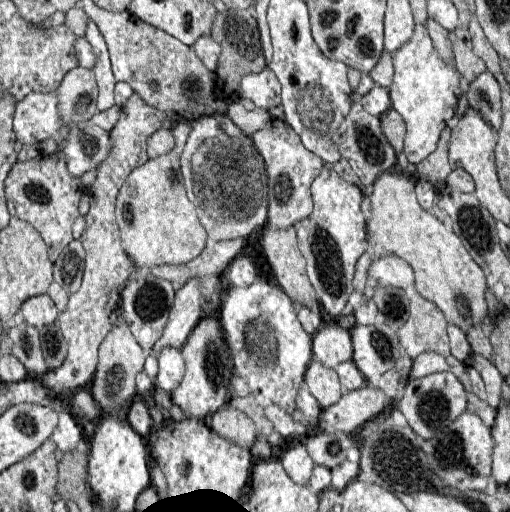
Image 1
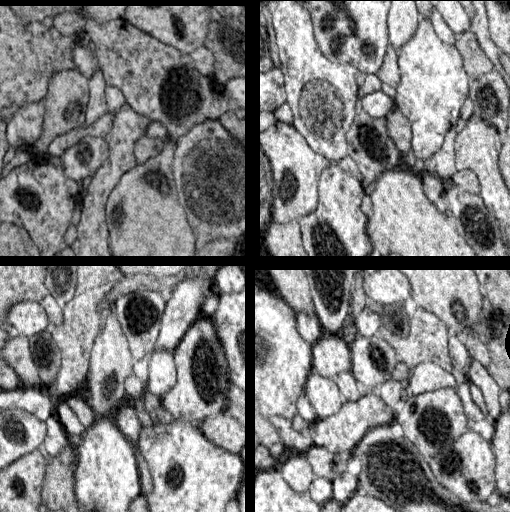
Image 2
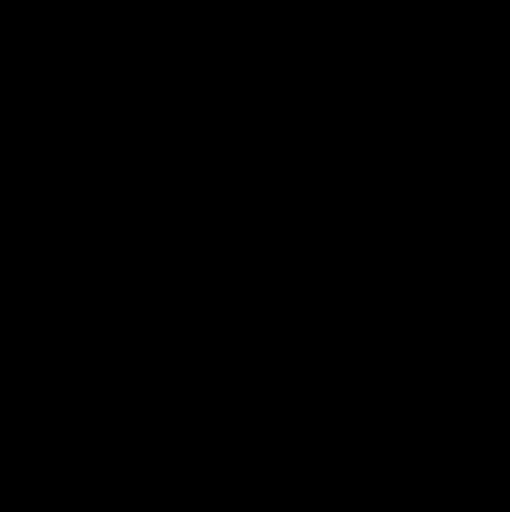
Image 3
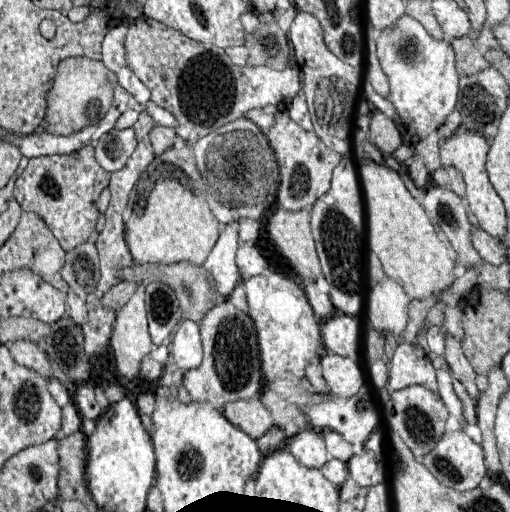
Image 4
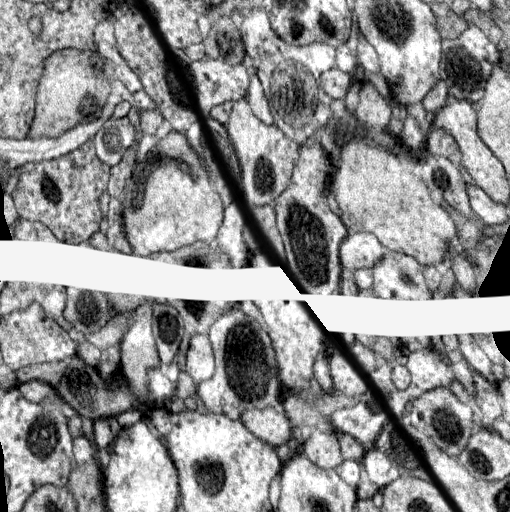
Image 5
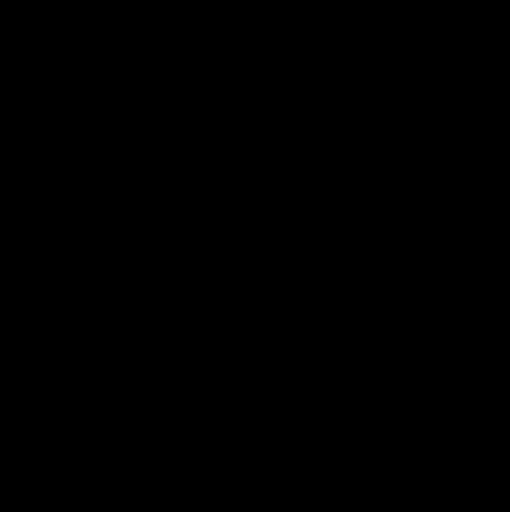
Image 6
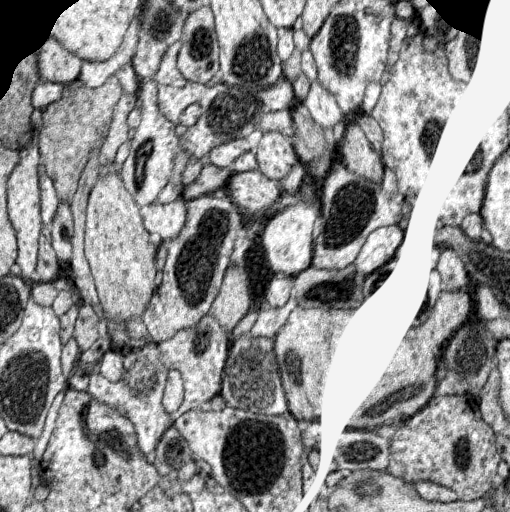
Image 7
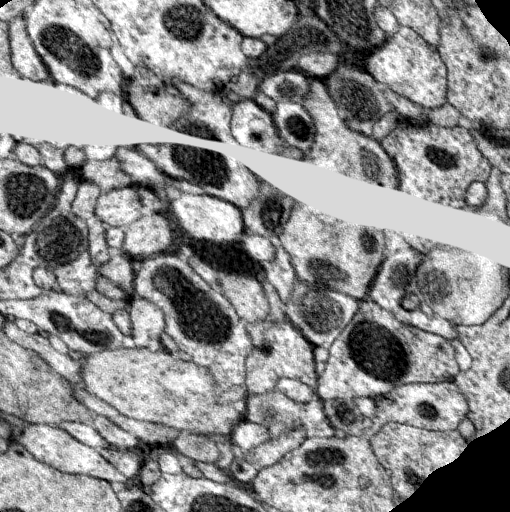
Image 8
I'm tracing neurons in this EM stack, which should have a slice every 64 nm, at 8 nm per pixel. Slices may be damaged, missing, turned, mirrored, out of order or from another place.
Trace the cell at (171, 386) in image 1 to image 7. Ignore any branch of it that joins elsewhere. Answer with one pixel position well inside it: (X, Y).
(380, 244)

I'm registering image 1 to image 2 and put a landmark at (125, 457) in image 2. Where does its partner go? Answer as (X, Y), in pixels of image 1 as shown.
(135, 448)

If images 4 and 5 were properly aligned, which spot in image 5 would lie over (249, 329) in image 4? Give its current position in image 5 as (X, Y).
(257, 339)

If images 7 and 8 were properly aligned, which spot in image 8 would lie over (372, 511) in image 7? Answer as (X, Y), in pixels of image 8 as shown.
(464, 284)

